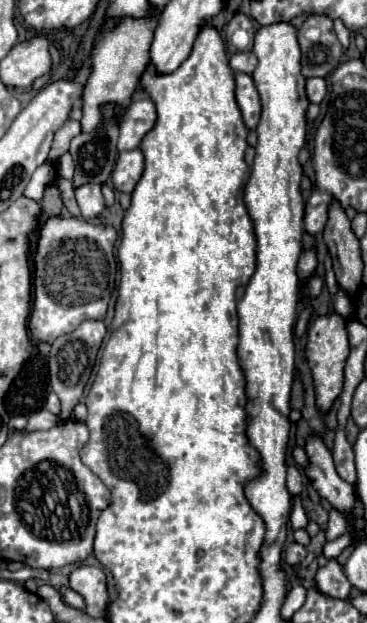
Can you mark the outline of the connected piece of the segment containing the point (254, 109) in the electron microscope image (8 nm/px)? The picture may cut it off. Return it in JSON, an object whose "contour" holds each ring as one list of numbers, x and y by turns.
{"contour":[[236,72,234,82,236,82,236,102,238,102,238,108,242,112,242,120,244,120,246,128,254,130,258,126,260,112,262,112,262,104,260,104,254,80,248,74]]}

